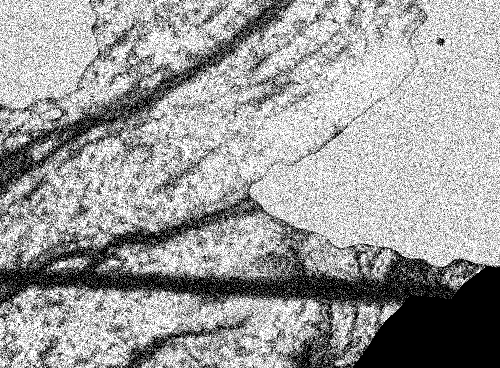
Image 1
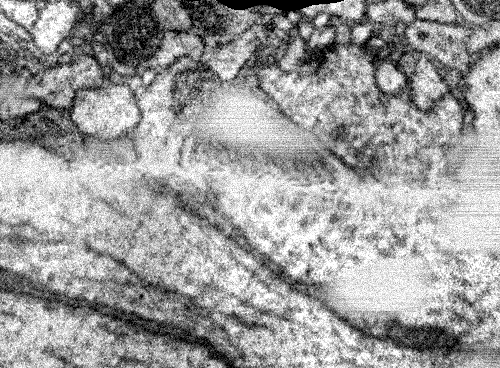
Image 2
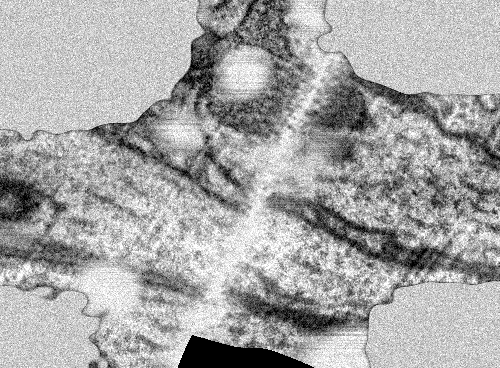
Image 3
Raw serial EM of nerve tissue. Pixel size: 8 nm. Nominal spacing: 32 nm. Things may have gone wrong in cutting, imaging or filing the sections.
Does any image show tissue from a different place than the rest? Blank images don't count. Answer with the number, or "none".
none

